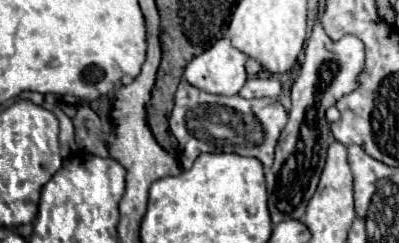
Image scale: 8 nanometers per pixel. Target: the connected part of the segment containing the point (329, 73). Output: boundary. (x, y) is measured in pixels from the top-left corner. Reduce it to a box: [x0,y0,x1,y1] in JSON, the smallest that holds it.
[268,20,364,224]

